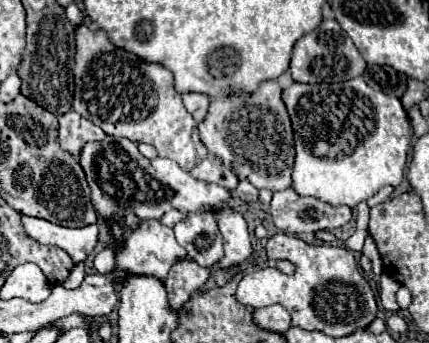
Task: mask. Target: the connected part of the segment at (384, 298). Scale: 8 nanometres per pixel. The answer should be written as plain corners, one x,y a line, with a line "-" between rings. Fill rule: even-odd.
382,275
382,283
380,283
380,301
384,305
386,311
400,311
398,303
396,303
396,291
400,289
400,283
394,281
388,275

